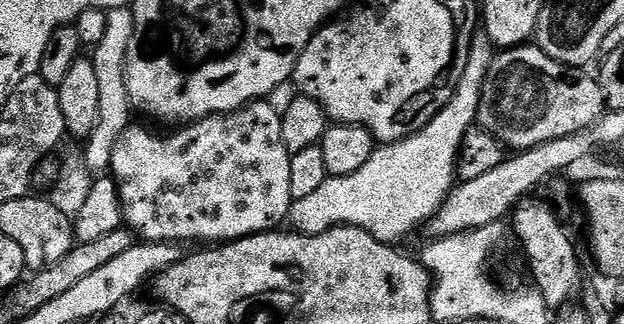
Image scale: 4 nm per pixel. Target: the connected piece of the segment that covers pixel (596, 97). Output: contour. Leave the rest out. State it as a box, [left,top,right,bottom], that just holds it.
[476,43,606,151]

